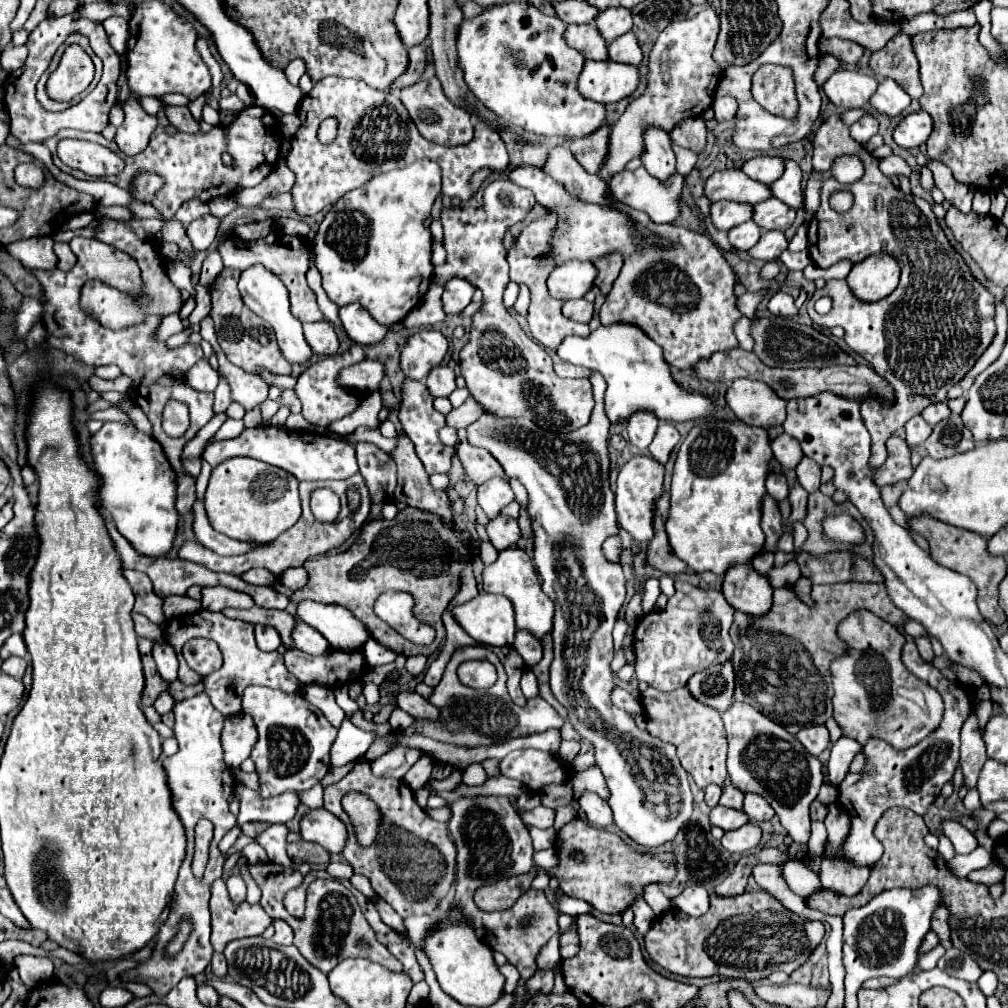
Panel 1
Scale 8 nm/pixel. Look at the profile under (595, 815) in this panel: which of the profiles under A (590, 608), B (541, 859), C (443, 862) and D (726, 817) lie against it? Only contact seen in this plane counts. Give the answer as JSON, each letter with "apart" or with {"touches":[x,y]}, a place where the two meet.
{"A":{"touches":[611,811]},"B":"apart","C":"apart","D":"apart"}

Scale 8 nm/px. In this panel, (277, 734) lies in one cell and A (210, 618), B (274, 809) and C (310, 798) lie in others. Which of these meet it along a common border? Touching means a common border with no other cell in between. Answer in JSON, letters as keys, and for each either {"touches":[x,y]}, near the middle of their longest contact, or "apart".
{"A":{"touches":[264,686]},"B":{"touches":[275,795]},"C":{"touches":[309,788]}}

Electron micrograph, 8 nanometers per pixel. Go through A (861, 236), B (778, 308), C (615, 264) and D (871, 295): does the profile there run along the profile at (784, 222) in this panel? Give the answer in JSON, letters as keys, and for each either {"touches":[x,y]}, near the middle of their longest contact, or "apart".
{"A":"apart","B":"apart","C":"apart","D":"apart"}

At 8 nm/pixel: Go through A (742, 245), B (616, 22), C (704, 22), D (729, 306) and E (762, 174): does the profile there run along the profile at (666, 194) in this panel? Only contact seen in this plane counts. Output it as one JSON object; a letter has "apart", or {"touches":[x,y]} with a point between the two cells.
{"A":"apart","B":"apart","C":{"touches":[616,173]},"D":{"touches":[645,213]},"E":"apart"}

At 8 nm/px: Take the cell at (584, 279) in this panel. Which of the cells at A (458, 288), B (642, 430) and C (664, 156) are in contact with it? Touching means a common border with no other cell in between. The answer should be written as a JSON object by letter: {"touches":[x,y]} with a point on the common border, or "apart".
{"A":"apart","B":"apart","C":"apart"}

